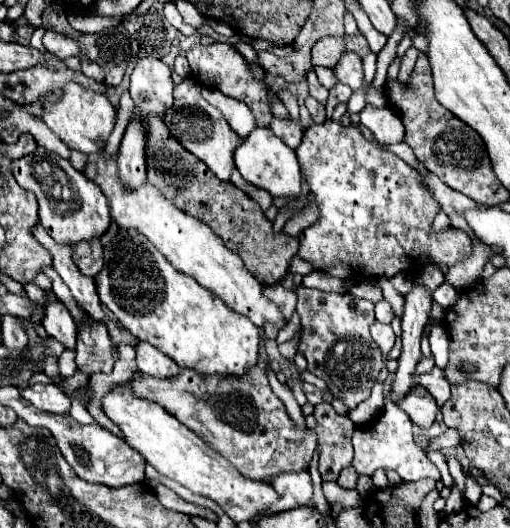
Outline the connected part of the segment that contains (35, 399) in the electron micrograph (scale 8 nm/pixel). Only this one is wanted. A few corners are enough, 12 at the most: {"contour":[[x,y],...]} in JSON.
{"contour":[[29,384],[19,394],[35,408],[67,414],[71,400],[55,384]]}

